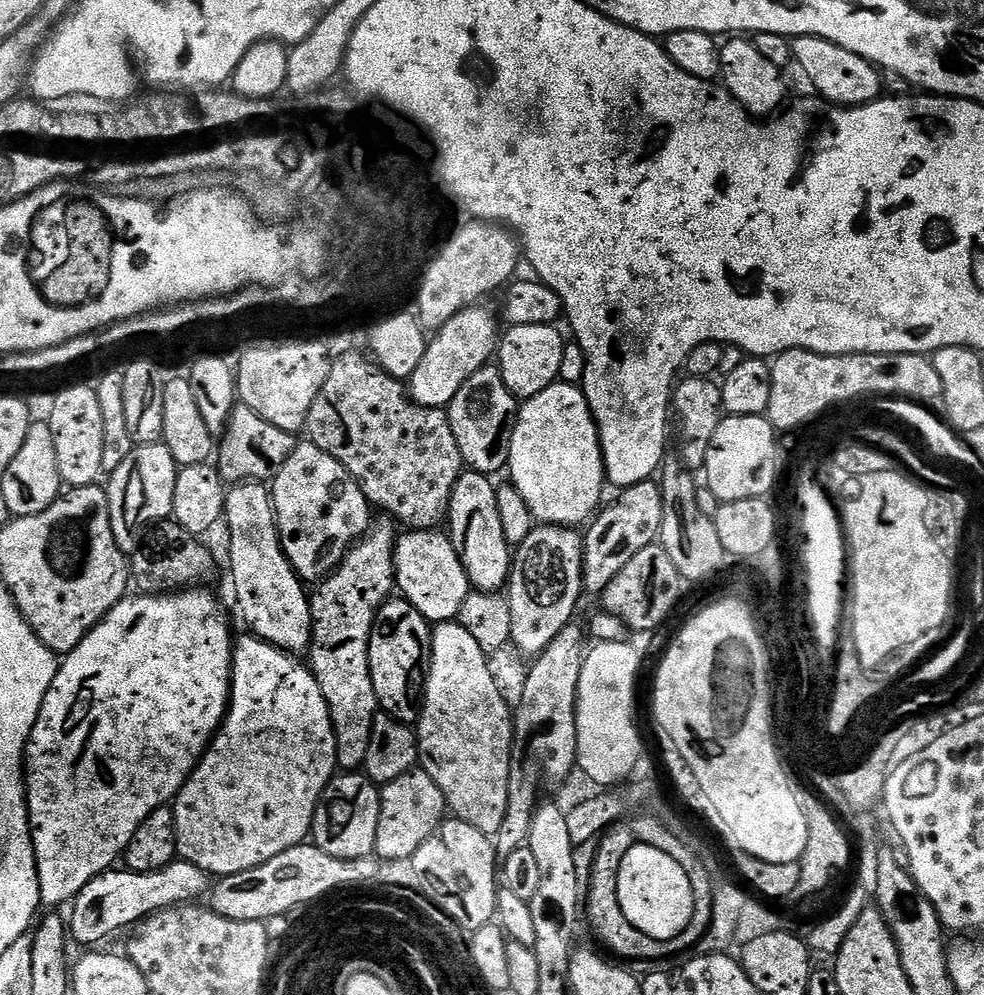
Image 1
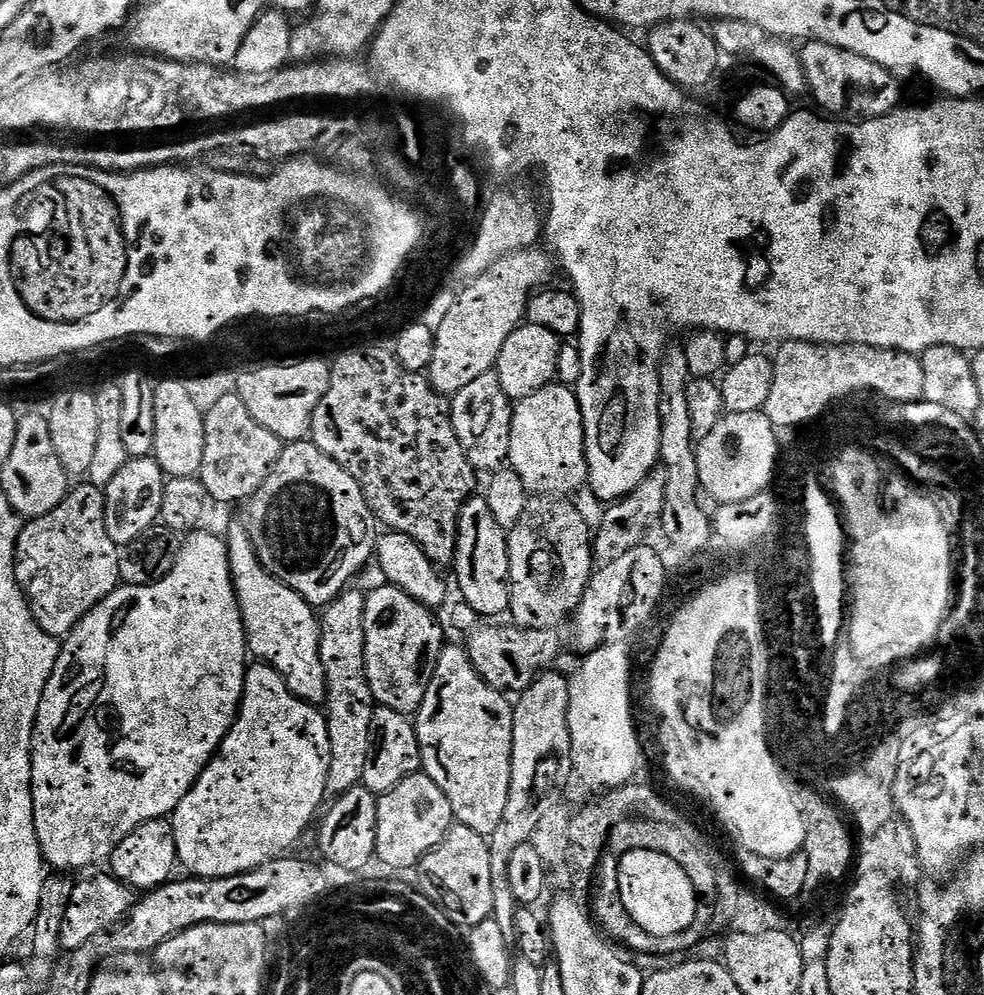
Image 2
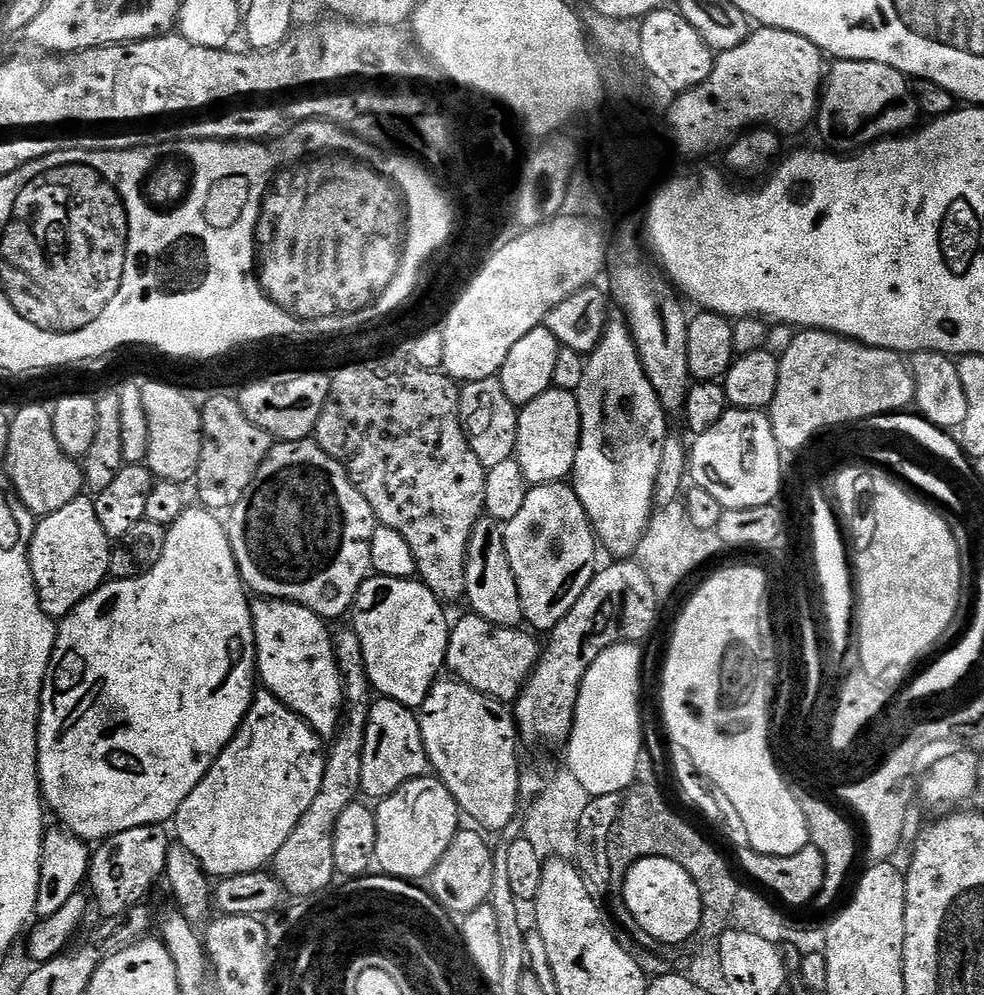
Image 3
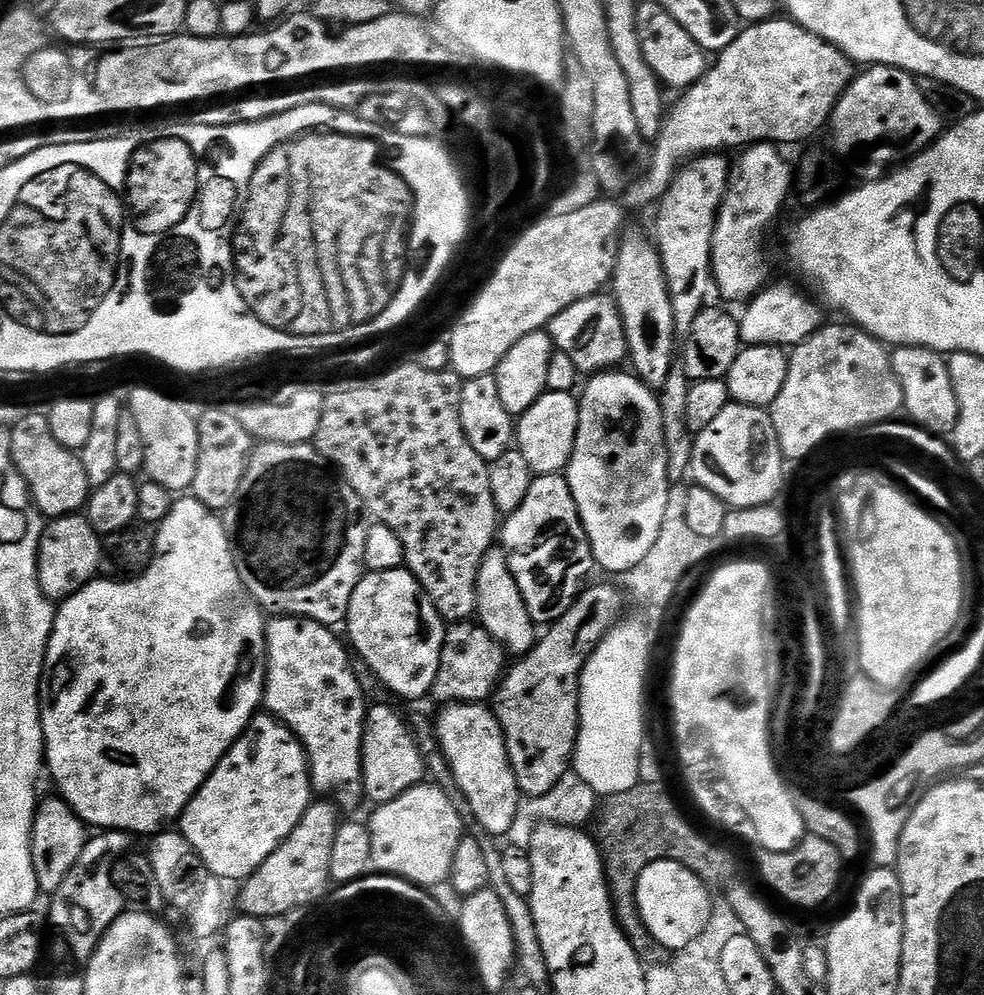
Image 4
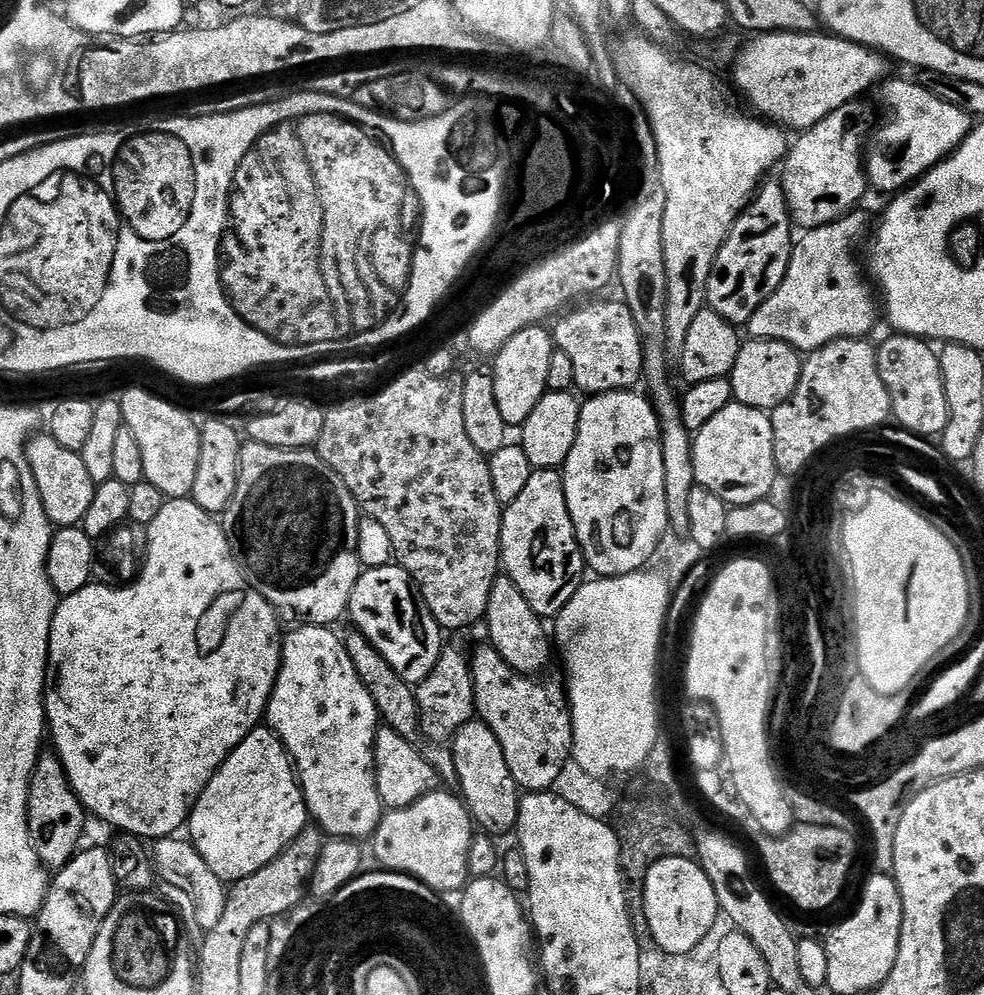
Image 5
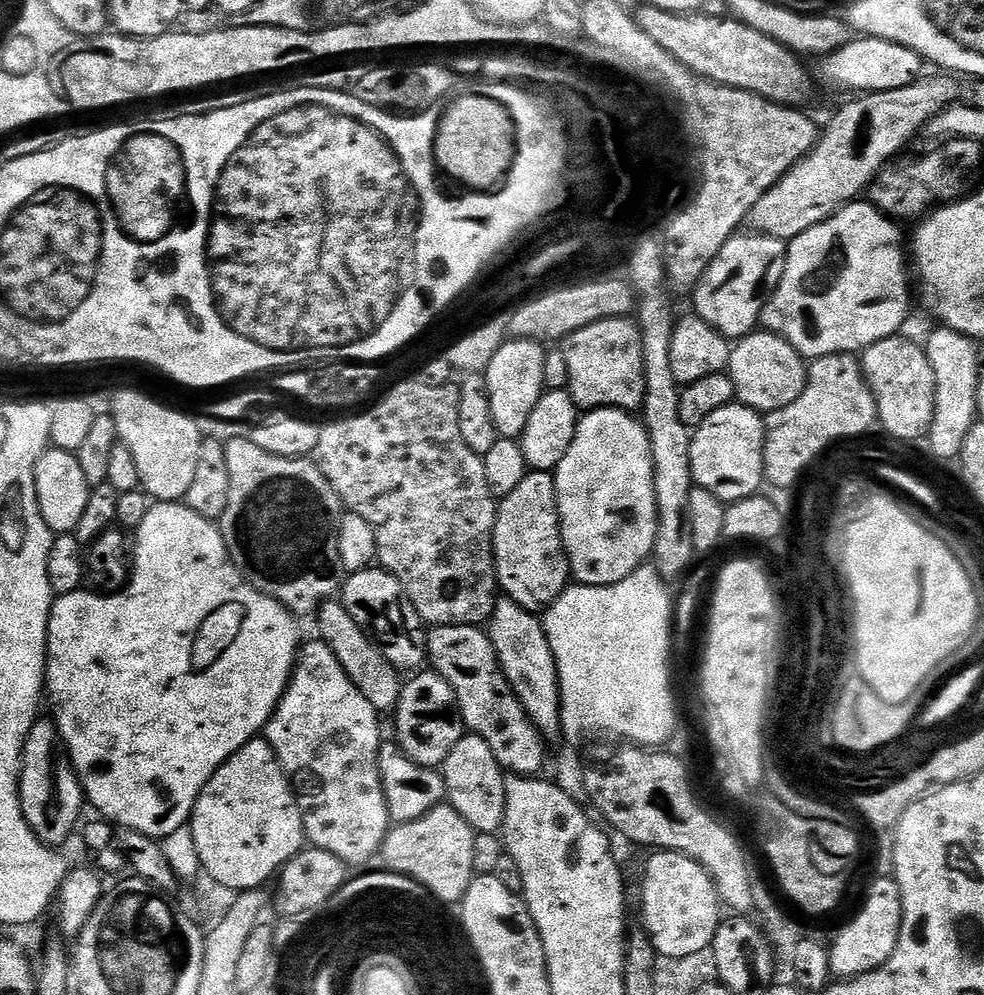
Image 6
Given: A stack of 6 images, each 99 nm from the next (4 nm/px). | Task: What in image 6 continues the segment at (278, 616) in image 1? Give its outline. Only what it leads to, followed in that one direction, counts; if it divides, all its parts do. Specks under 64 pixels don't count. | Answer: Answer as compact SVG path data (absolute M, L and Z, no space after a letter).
M314 638L301 647L292 681L262 733L292 782L307 843L342 858L349 866L364 864L375 856L377 859L390 827L386 794L382 790L382 778L378 770L378 754L382 743L380 719L381 713L347 677L342 663L338 662L330 646L322 639Z

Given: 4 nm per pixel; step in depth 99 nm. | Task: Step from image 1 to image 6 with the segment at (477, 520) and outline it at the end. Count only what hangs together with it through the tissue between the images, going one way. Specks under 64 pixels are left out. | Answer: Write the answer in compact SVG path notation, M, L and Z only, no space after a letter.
M507 598L496 601L492 619L486 631L492 637L498 662L512 687L512 693L522 702L528 711L528 717L545 737L560 736L560 675L556 669L556 659L550 650L550 642L544 633L541 617L527 612L518 602Z

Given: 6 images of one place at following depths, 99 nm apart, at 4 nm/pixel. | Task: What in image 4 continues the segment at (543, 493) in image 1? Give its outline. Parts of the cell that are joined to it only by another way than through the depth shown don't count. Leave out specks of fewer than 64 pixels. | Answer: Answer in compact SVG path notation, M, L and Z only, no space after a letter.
M550 392L538 398L530 410L519 417L514 428L514 440L518 451L530 462L533 473L541 476L554 476L563 473L572 461L574 442L578 434L580 402L570 392Z

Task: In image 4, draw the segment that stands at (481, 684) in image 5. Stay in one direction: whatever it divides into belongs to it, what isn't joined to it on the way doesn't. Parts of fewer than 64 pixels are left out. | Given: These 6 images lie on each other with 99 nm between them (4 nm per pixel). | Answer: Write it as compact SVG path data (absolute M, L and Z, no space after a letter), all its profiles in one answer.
M600 582L585 587L570 606L570 610L566 610L564 617L551 625L545 631L548 632L545 636L543 633L542 638L537 639L531 652L527 656L519 657L515 661L516 665L512 664L505 671L494 693L494 711L506 738L510 766L525 797L550 794L559 780L573 767L576 736L580 732L580 675L592 656L592 651L603 638L600 628L608 624L612 608L616 608L616 600L612 600L612 592L600 592Z

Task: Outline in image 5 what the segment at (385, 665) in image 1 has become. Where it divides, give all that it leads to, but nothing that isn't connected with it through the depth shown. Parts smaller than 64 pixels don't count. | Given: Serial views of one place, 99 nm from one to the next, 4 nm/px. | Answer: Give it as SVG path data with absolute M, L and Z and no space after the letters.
M393 562L381 568L361 571L354 594L350 594L348 616L356 623L355 631L372 643L395 674L408 685L417 686L430 677L446 640L440 637L440 623L430 614L405 568Z

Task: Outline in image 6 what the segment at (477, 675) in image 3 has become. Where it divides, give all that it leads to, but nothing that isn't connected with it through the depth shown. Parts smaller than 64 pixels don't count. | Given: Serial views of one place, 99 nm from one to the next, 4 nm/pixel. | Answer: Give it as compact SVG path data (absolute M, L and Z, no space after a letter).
M435 670L424 671L415 673L413 680L408 680L402 687L401 696L394 709L397 736L395 739L412 761L427 768L437 769L461 741L466 729L454 688Z

